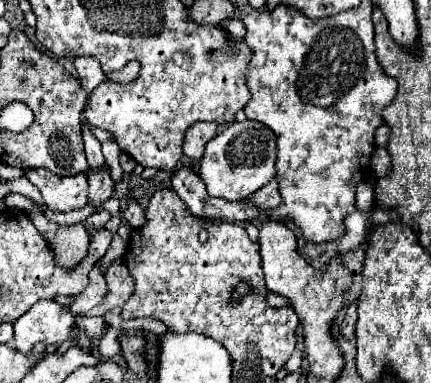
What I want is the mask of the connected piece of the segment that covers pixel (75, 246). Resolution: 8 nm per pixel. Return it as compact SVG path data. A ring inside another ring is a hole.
M32 205L32 209L26 209L28 219L34 223L34 227L40 231L40 235L52 245L56 251L56 259L62 267L72 269L88 251L90 237L84 229L84 225L56 225L46 219L46 215L38 209L38 205Z

